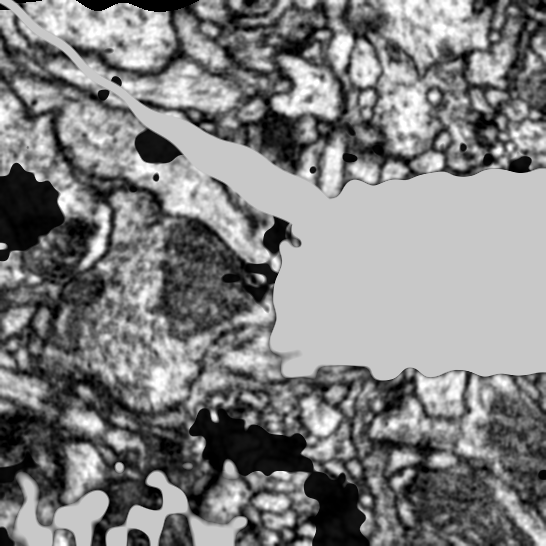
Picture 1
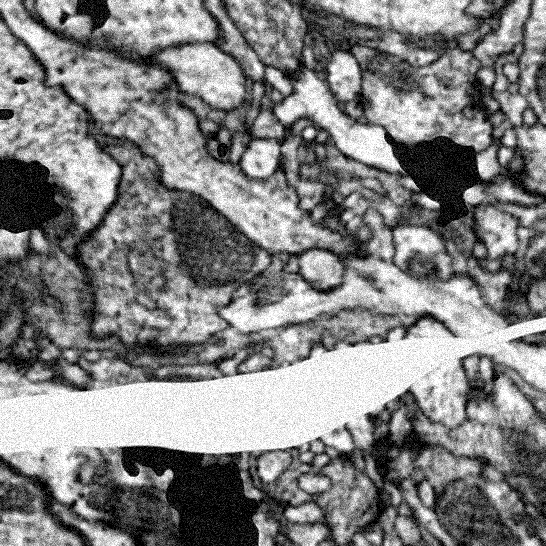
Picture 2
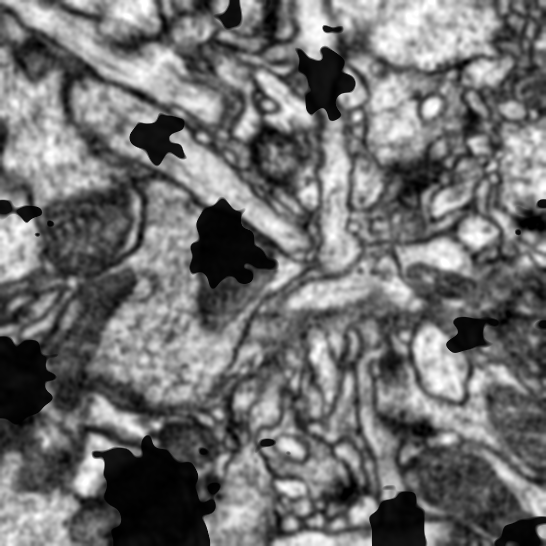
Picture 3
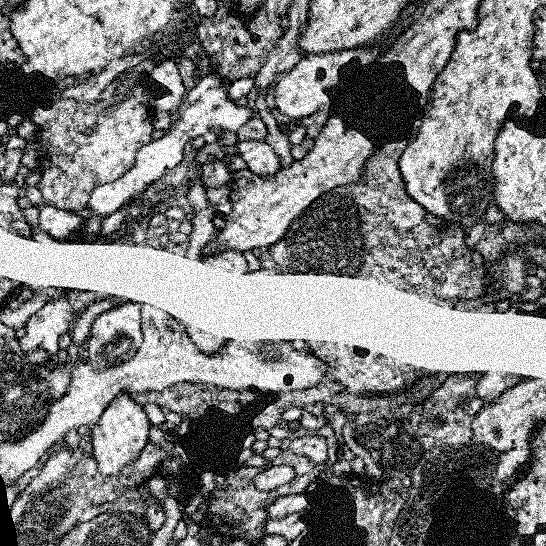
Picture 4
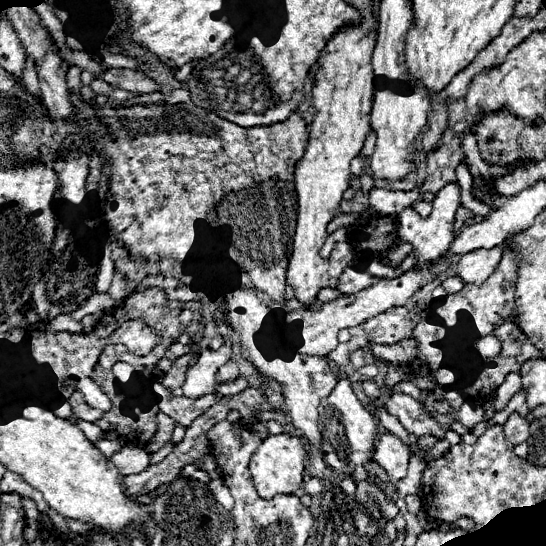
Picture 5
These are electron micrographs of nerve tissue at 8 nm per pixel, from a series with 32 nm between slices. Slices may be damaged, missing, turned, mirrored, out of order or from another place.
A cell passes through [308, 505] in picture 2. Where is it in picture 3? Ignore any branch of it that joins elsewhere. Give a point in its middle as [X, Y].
[295, 489]

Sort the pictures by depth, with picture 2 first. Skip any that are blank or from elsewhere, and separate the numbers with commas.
2, 4, 1, 5, 3

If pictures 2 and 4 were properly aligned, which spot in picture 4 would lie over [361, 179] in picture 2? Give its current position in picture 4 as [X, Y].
[167, 196]

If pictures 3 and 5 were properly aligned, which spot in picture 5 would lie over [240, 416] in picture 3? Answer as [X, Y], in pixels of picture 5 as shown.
[123, 314]

